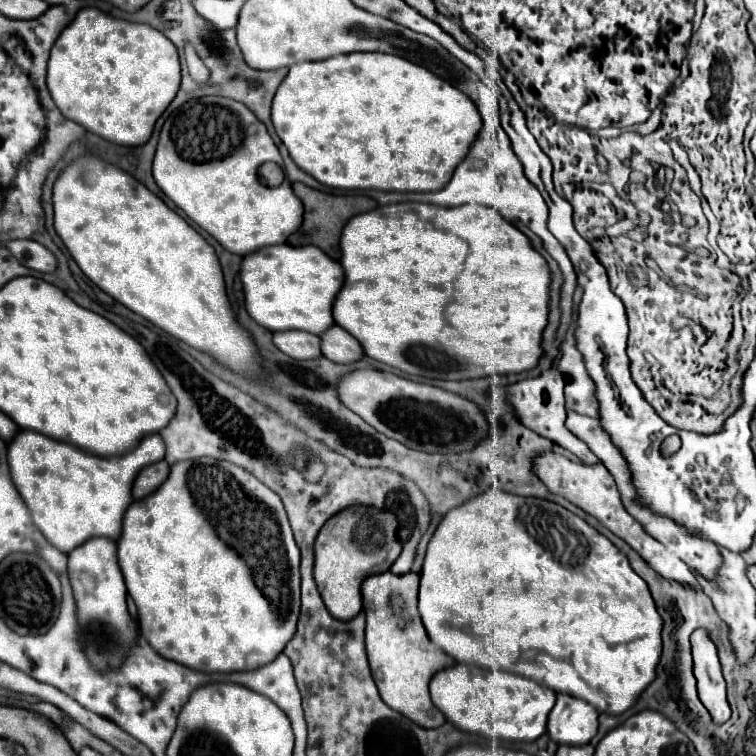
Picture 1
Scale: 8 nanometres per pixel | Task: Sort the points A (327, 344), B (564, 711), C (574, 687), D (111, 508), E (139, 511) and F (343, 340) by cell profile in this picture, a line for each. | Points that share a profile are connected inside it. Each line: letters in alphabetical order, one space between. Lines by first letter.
A F
B
C
D
E

